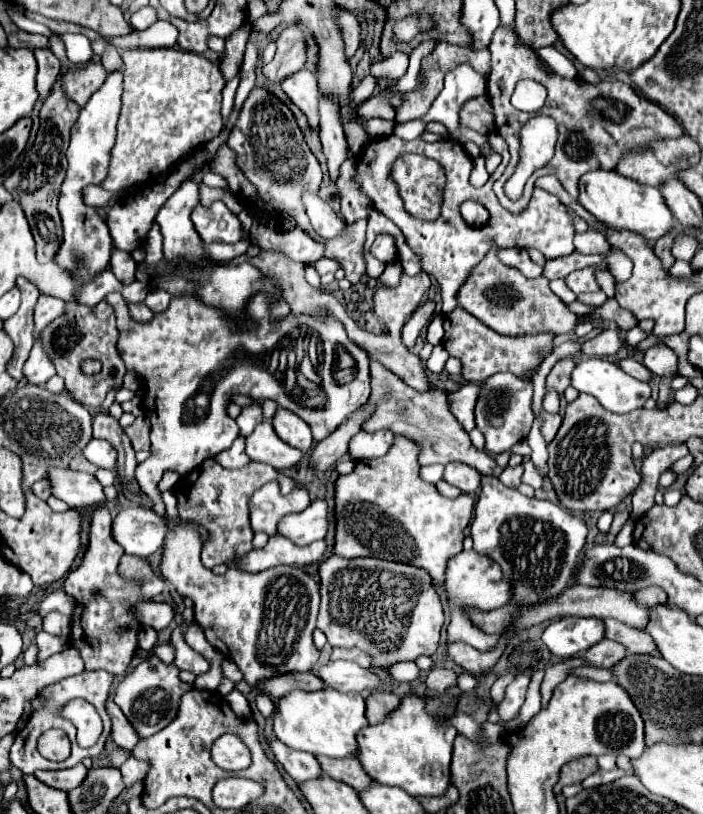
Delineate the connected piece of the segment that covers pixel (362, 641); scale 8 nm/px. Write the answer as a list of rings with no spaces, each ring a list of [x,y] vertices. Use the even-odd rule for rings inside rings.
[[[333,555],[321,563],[319,577],[321,609],[317,629],[325,633],[329,645],[365,651],[375,671],[437,651],[443,607],[433,589],[433,579],[423,569],[373,557],[345,559]],[[407,581],[411,581],[411,587],[405,587]]]

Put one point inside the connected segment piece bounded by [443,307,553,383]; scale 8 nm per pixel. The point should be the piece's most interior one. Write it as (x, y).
(483, 353)

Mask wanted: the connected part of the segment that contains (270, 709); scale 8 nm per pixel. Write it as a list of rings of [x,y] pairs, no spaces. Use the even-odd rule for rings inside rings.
[[[259,693],[256,696],[256,706],[265,717],[271,716],[275,711],[275,703],[272,698],[266,694]]]

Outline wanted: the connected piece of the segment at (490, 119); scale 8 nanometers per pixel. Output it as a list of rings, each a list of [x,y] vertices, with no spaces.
[[[475,97],[461,109],[461,123],[465,127],[471,127],[483,135],[487,135],[495,127],[495,115],[489,103],[489,97]]]

